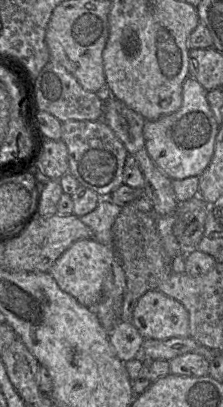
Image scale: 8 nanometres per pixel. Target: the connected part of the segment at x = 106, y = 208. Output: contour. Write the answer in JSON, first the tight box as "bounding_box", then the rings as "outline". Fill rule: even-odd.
{"bounding_box":[79,196,122,247],"outline":[[[110,196],[100,197],[101,199],[96,208],[79,218],[91,229],[94,239],[106,246],[112,247],[112,226],[116,217],[120,213],[122,206],[112,203],[110,201]]]}

